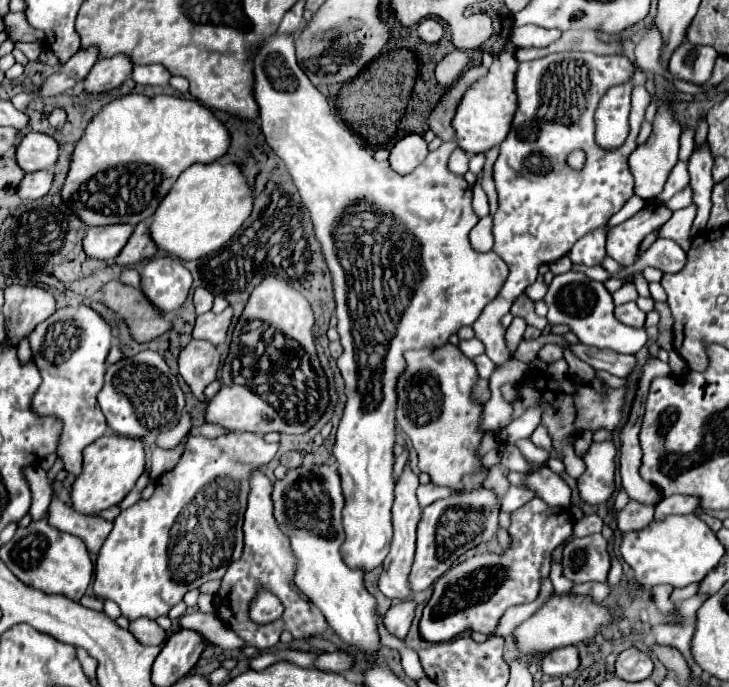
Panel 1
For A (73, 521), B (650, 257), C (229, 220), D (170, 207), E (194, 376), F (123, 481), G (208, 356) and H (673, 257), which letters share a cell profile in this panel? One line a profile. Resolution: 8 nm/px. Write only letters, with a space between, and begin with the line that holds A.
A
B H
C D
E G
F

